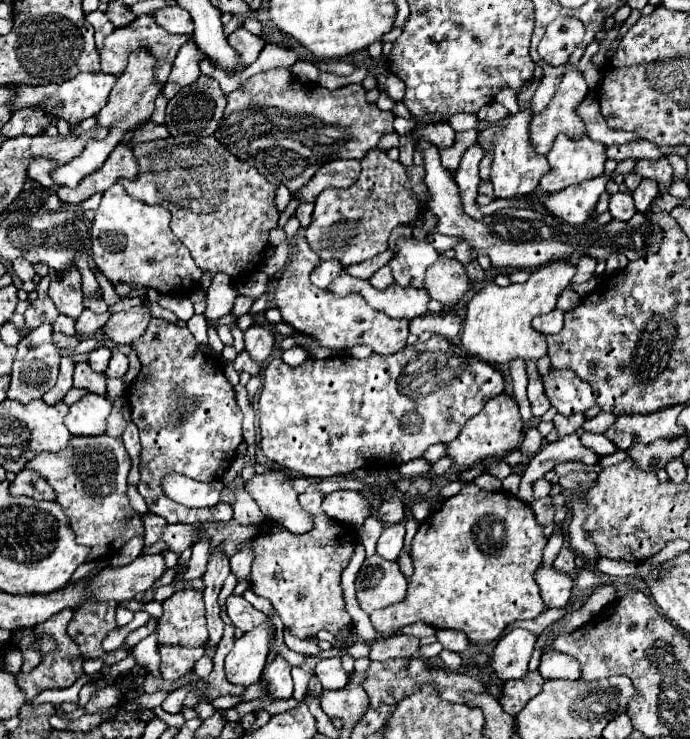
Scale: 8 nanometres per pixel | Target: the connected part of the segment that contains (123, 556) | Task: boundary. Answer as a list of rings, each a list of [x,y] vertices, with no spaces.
[[[135,535],[129,543],[125,543],[125,547],[121,547],[121,551],[109,559],[109,565],[111,567],[125,567],[129,563],[133,563],[141,551],[143,551],[145,543],[143,543],[143,535]]]

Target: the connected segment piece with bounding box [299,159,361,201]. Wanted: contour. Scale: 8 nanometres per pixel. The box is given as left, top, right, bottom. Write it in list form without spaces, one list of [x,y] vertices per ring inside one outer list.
[[[335,159],[335,161],[325,163],[325,165],[313,175],[313,179],[299,189],[301,201],[315,201],[317,195],[319,195],[323,189],[329,189],[329,187],[349,187],[349,185],[351,185],[351,175],[357,177],[359,171],[361,171],[359,161]]]

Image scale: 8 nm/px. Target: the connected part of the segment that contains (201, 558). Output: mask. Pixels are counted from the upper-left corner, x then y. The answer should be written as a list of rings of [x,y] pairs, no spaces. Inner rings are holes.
[[[209,541],[196,543],[192,547],[192,556],[189,561],[188,570],[182,574],[176,574],[173,578],[173,583],[201,578],[206,571],[208,548],[210,548]]]

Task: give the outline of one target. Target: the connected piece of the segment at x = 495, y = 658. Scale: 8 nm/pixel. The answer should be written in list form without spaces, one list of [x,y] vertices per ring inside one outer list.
[[[513,629],[505,637],[499,639],[497,647],[491,655],[491,665],[499,679],[519,679],[527,673],[529,657],[533,653],[537,637],[527,629]]]

